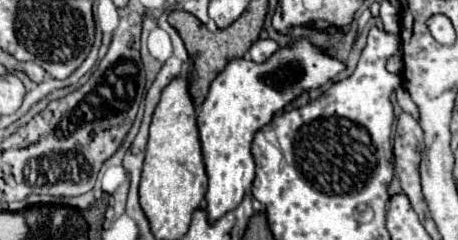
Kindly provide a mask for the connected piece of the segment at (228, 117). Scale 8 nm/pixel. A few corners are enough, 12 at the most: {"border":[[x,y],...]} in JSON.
{"border":[[309,40],[237,58],[197,114],[205,212],[237,208],[251,142],[275,112],[345,64]]}

